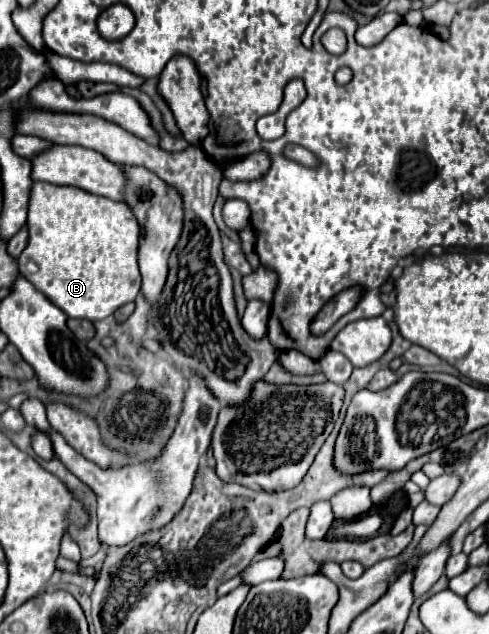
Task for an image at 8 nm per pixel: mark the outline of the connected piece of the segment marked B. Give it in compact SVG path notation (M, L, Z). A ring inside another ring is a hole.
M35 182L29 204L29 244L19 256L21 274L43 292L55 306L59 306L69 318L103 320L113 316L123 304L135 302L141 290L139 272L139 238L141 226L127 204L113 202L103 196L95 196L75 186L55 186L49 182Z

